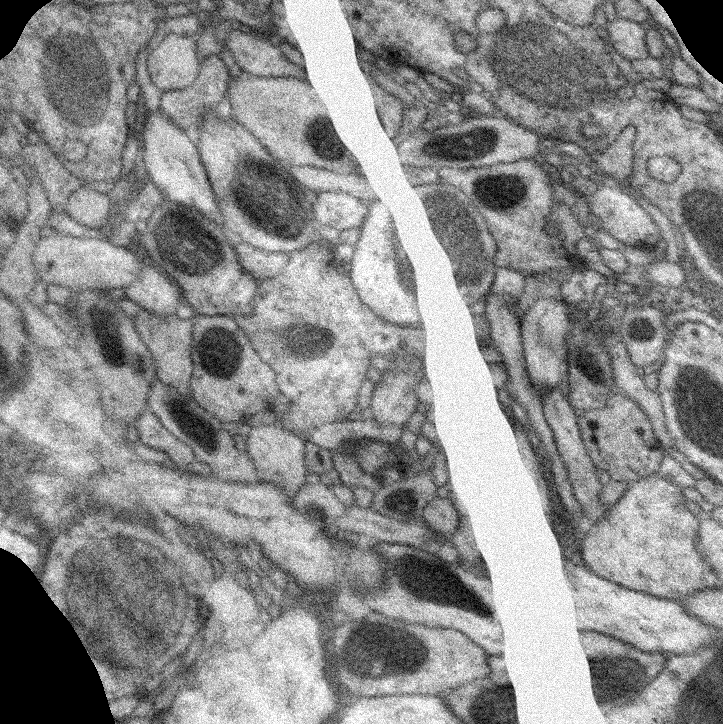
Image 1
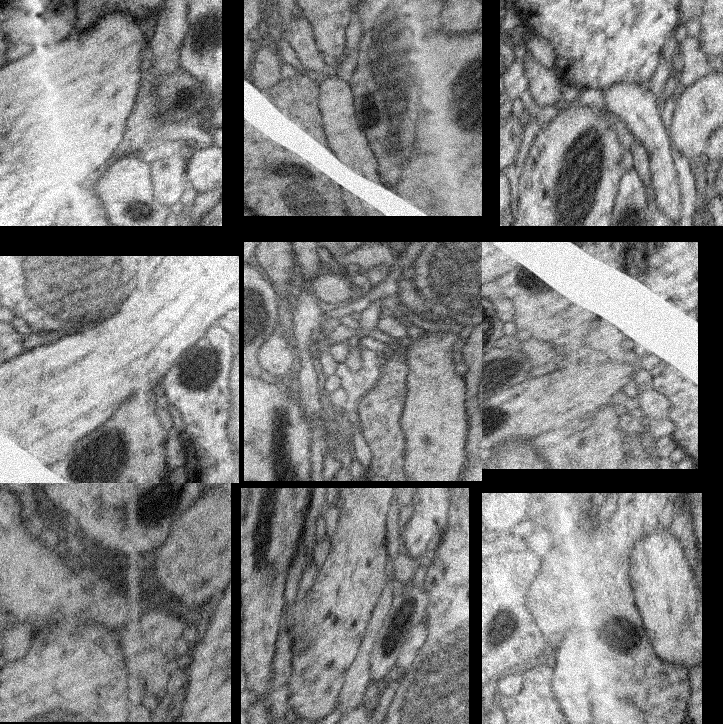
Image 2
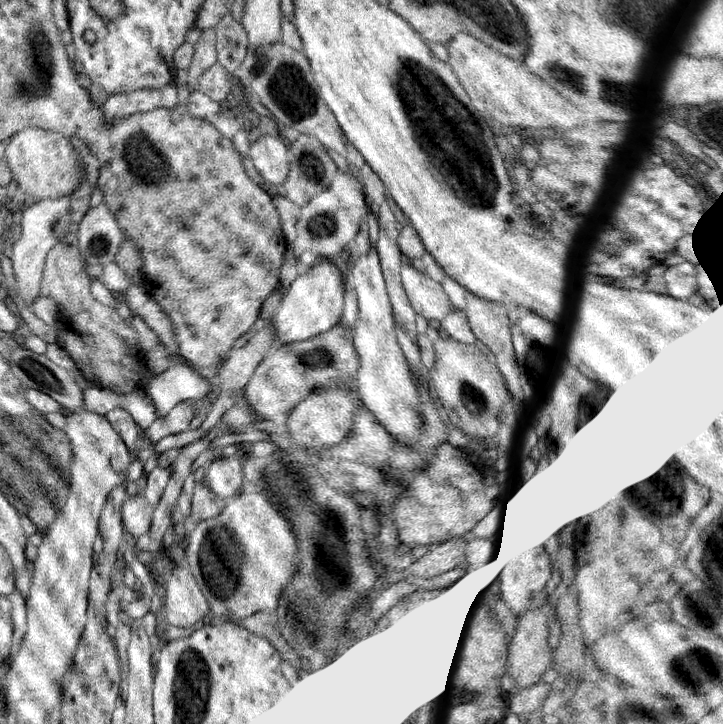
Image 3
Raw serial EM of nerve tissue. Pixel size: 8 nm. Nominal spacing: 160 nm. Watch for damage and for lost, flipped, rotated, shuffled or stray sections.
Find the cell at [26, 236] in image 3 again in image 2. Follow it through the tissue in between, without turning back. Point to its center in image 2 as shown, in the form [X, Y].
[639, 111]

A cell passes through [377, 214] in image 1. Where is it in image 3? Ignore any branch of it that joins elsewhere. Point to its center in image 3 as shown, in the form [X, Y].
[313, 304]

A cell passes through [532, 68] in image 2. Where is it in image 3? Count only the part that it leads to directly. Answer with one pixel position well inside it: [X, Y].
[206, 57]

